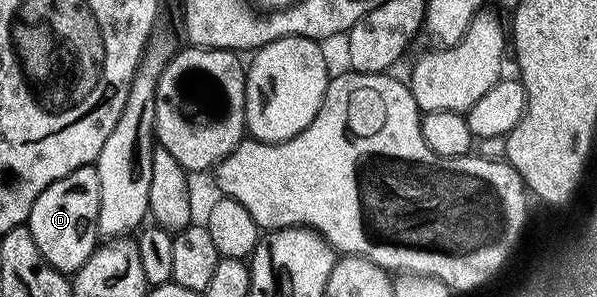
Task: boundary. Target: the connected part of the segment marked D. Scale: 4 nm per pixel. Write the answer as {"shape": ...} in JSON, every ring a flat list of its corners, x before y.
{"shape":[[94,166,73,169,73,173,53,181,53,185,49,185,41,197,37,197,26,226,31,228,33,241,37,241,37,249,41,249,41,257,45,257,53,269,74,273,85,265,85,261,89,261,100,238,100,201,99,173]]}

